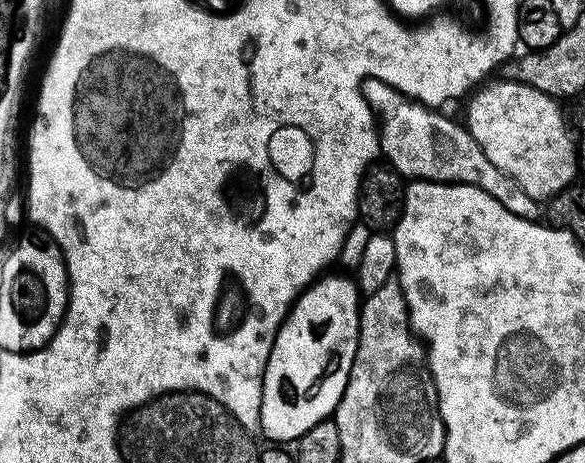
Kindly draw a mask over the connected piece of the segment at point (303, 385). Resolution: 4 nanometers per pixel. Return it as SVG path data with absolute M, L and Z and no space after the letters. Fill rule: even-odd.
M323 276L309 285L294 306L290 314L282 320L272 351L268 355L266 370L262 376L262 402L260 403L260 433L270 443L297 442L304 431L316 427L316 423L327 420L344 395L352 363L356 359L358 346L358 310L360 308L360 290L349 277Z

